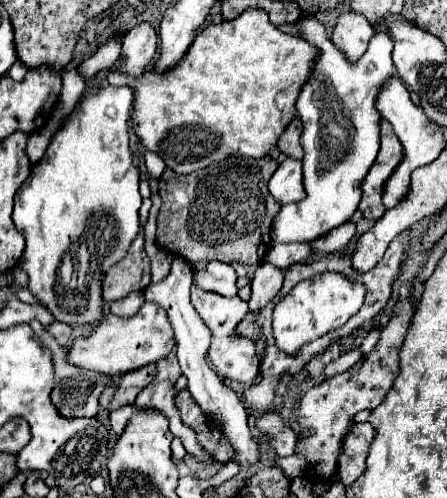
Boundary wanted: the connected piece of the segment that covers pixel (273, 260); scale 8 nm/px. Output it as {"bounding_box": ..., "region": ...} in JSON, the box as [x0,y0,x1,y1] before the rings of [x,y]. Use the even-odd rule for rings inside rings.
{"bounding_box":[265,244,311,270],"region":[[[271,244],[265,260],[281,270],[287,270],[293,264],[311,260],[309,244]]]}

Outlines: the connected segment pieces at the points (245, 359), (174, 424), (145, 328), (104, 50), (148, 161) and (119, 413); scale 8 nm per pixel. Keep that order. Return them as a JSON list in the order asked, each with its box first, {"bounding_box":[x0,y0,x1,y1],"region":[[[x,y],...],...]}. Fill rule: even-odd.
[{"bounding_box":[191,286,259,382],"region":[[[197,286],[191,288],[191,302],[195,310],[199,312],[201,320],[207,324],[211,330],[211,346],[209,346],[209,356],[217,368],[217,372],[223,378],[239,380],[239,382],[253,382],[259,376],[259,360],[255,356],[255,344],[247,338],[237,338],[235,326],[245,318],[247,314],[247,302],[243,302],[239,296],[235,298],[225,298],[213,292],[205,292]]]},{"bounding_box":[135,380,213,464],"region":[[[169,380],[163,382],[153,382],[147,388],[143,388],[135,400],[135,406],[139,408],[155,408],[169,419],[169,429],[175,438],[179,438],[185,446],[187,452],[191,452],[193,456],[197,456],[203,464],[211,464],[213,458],[203,454],[201,446],[197,446],[195,440],[195,432],[191,432],[191,428],[185,428],[181,422],[179,411],[175,406],[175,386]]]},{"bounding_box":[67,302,175,376],"region":[[[145,302],[141,310],[129,318],[117,318],[113,314],[105,314],[101,322],[95,324],[95,330],[87,338],[73,340],[67,352],[67,362],[79,368],[99,372],[103,376],[121,376],[129,370],[153,364],[159,358],[167,358],[173,346],[175,346],[173,330],[165,310],[161,310],[153,302]]]},{"bounding_box":[79,38,121,80],"region":[[[117,38],[117,40],[107,40],[99,50],[97,50],[97,54],[93,54],[91,58],[87,58],[81,66],[79,66],[79,74],[85,78],[85,80],[89,80],[95,72],[99,72],[99,70],[103,70],[103,68],[109,68],[119,56],[121,56],[121,40]]]},{"bounding_box":[143,152,165,178],"region":[[[147,152],[143,156],[143,162],[145,162],[145,168],[147,168],[149,176],[153,176],[153,178],[159,178],[161,172],[165,170],[165,162],[157,154],[153,154],[153,152]]]},{"bounding_box":[109,406,136,435],"region":[[[125,406],[125,408],[119,408],[115,410],[111,416],[109,416],[109,430],[120,435],[129,420],[129,416],[136,410],[135,406]]]}]

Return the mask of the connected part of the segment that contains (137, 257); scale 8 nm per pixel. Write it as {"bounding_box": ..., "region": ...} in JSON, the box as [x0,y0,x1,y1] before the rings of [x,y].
{"bounding_box":[101,230,151,302],"region":[[[141,230],[129,248],[129,254],[105,274],[103,286],[101,286],[105,302],[121,300],[127,294],[145,290],[145,286],[151,284],[151,266],[149,266],[149,256],[143,244],[145,240]]]}

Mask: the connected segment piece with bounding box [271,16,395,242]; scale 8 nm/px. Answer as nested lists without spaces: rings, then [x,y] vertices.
[[[303,16],[299,22],[299,32],[297,36],[313,44],[319,54],[315,58],[313,70],[301,88],[301,94],[297,96],[297,114],[303,122],[303,134],[301,134],[301,146],[303,146],[303,178],[305,178],[305,192],[307,196],[297,202],[297,204],[285,204],[281,206],[279,214],[273,220],[271,226],[271,240],[273,242],[313,242],[321,234],[327,234],[329,230],[341,226],[347,222],[353,212],[357,210],[361,202],[361,182],[365,180],[371,164],[377,158],[379,152],[379,122],[381,114],[375,108],[375,98],[383,82],[395,76],[395,66],[391,60],[391,50],[393,50],[393,40],[389,38],[387,32],[377,32],[369,40],[369,46],[365,54],[357,62],[349,62],[345,54],[333,46],[329,40],[325,26],[315,18],[315,16]]]

